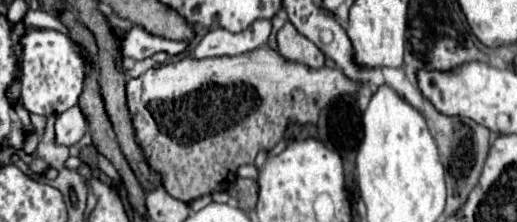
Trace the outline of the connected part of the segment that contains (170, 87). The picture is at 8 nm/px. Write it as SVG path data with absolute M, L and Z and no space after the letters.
M286 22L278 32L278 52L270 46L262 46L240 56L202 60L186 54L178 62L150 68L142 76L128 80L126 94L128 108L132 110L132 122L136 126L136 140L140 142L148 164L162 174L166 192L172 198L190 204L204 194L228 190L236 182L238 166L254 164L254 158L260 150L274 148L290 124L316 124L322 108L328 106L334 98L344 94L356 96L362 84L344 76L344 72L338 68L326 68L324 60L326 56L320 52L320 48L302 36L292 26L292 22Z

